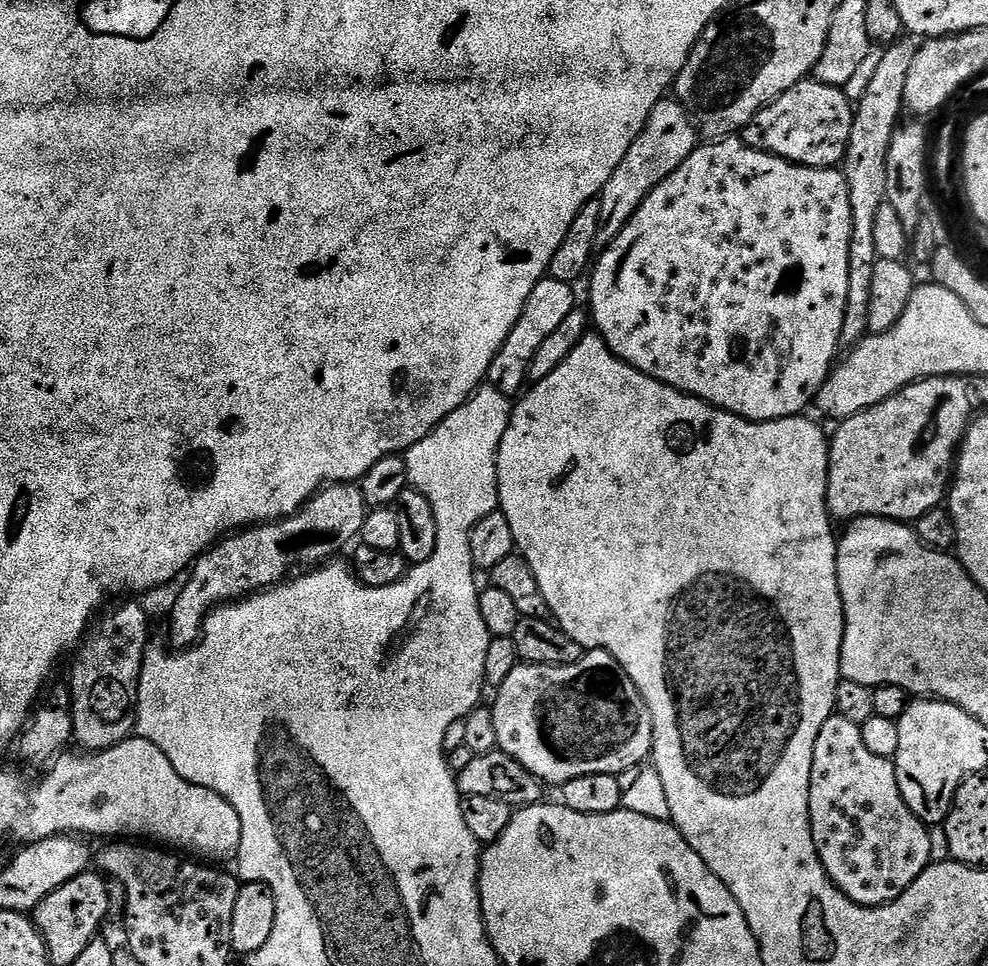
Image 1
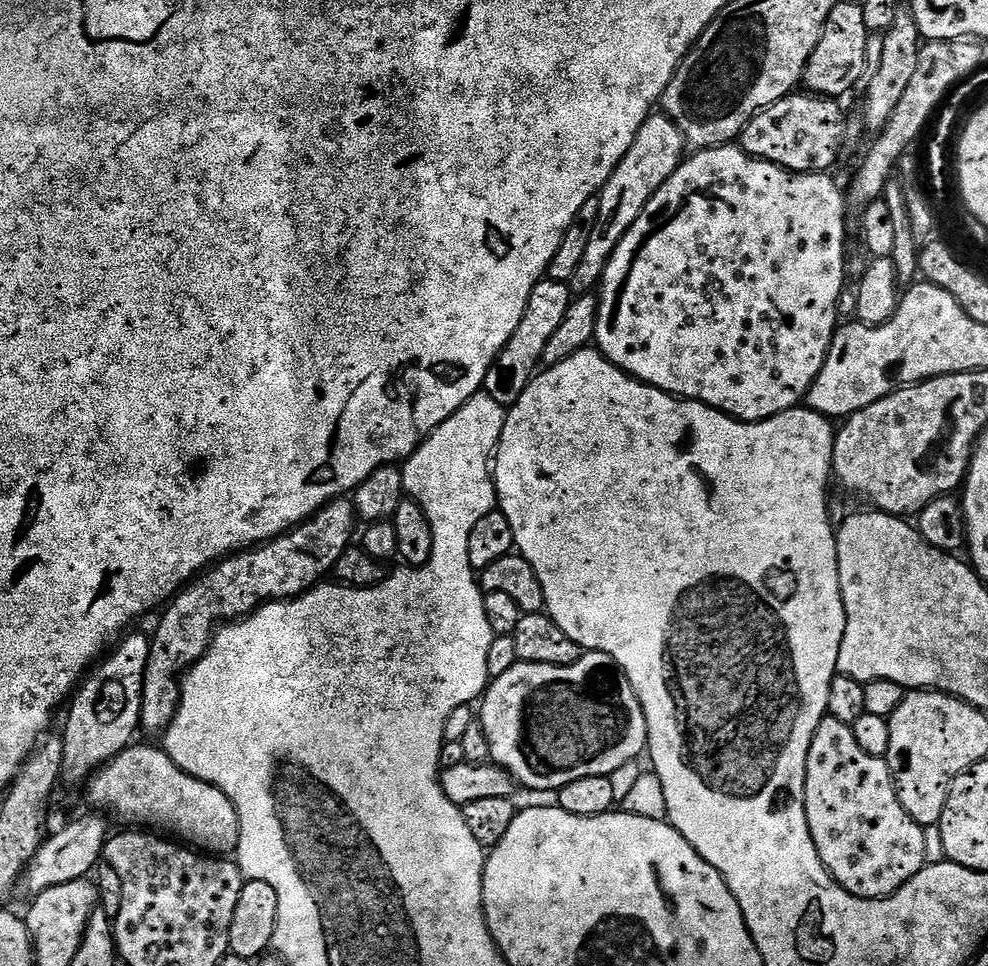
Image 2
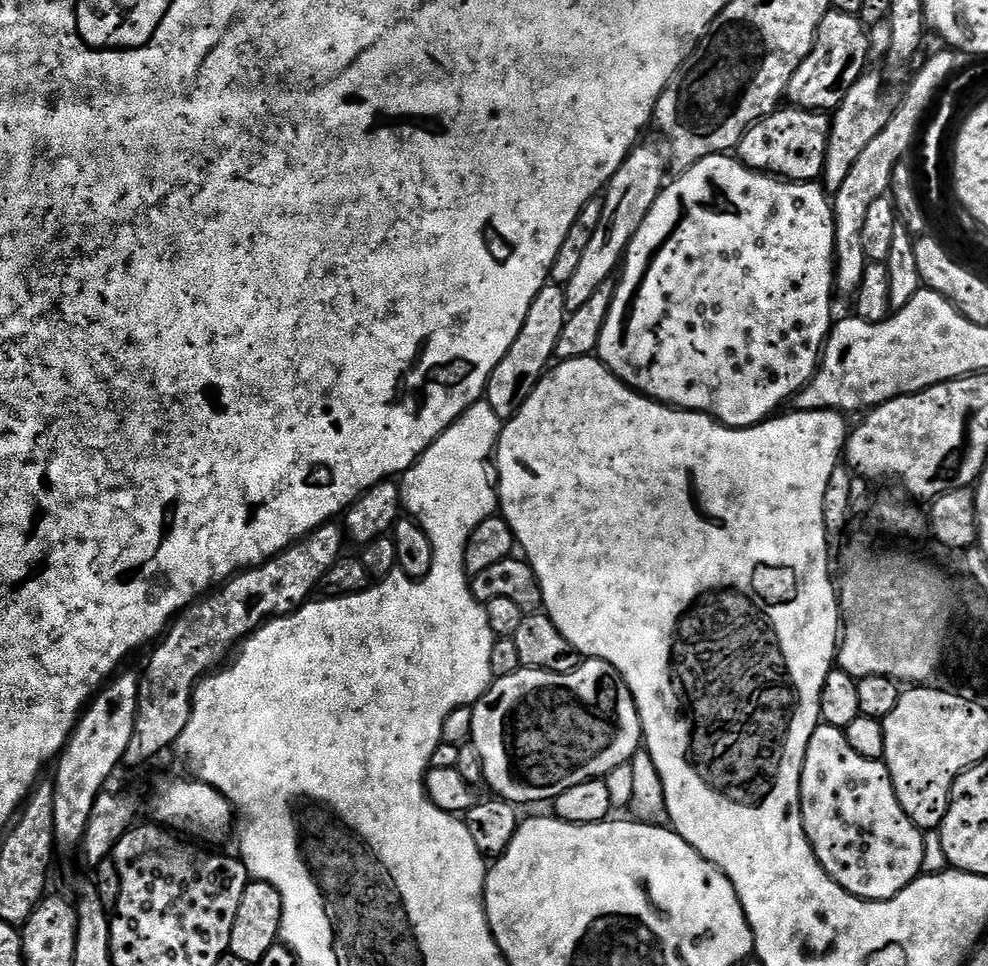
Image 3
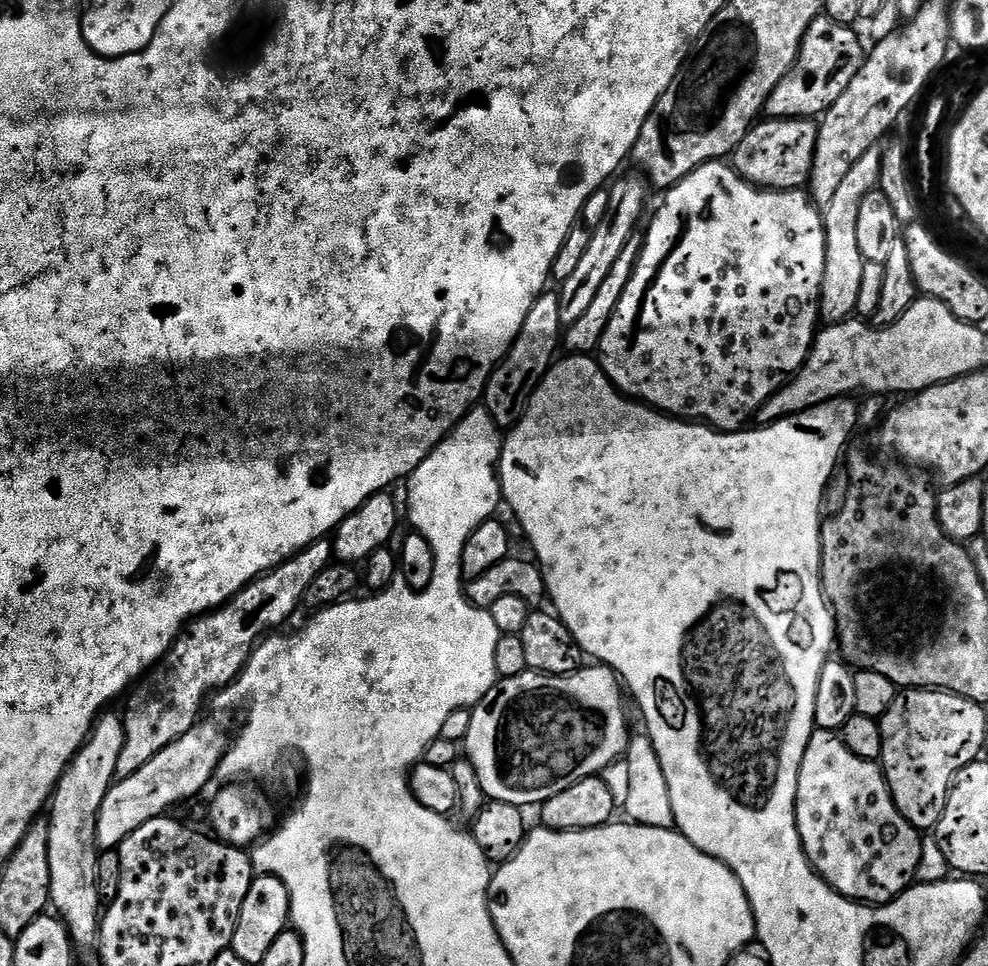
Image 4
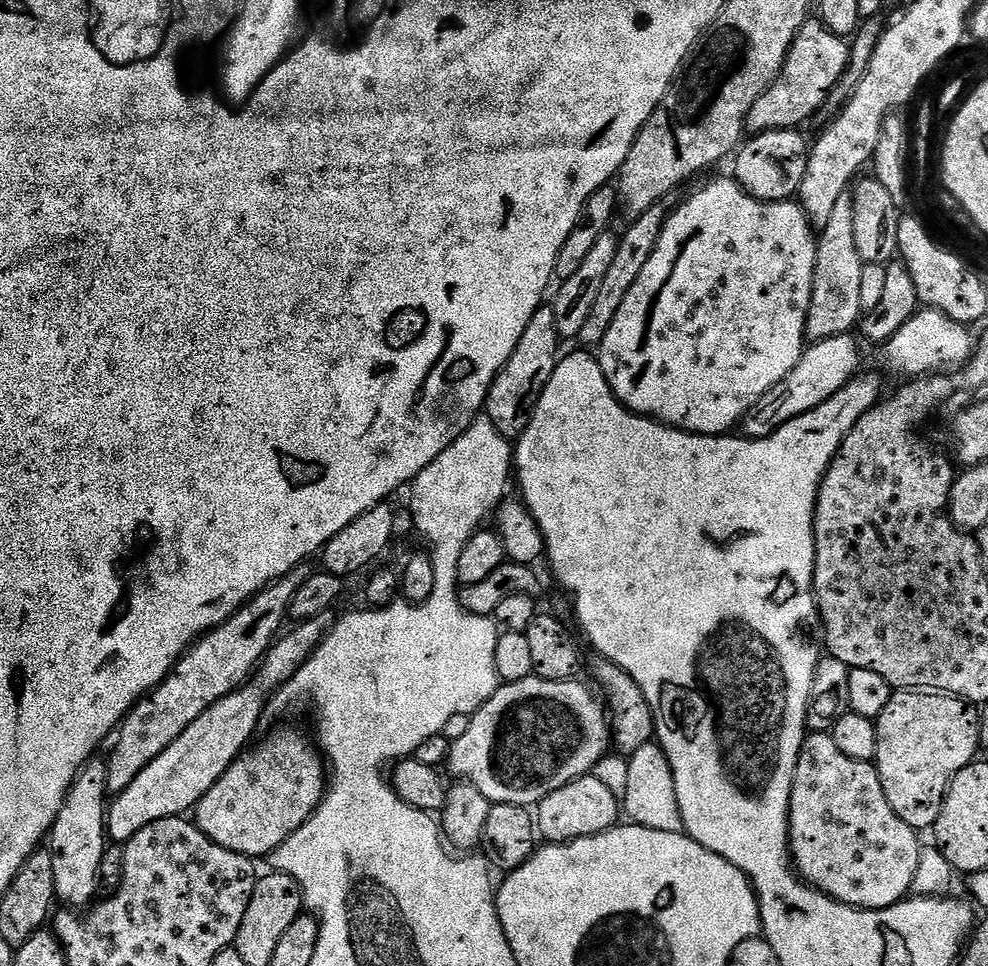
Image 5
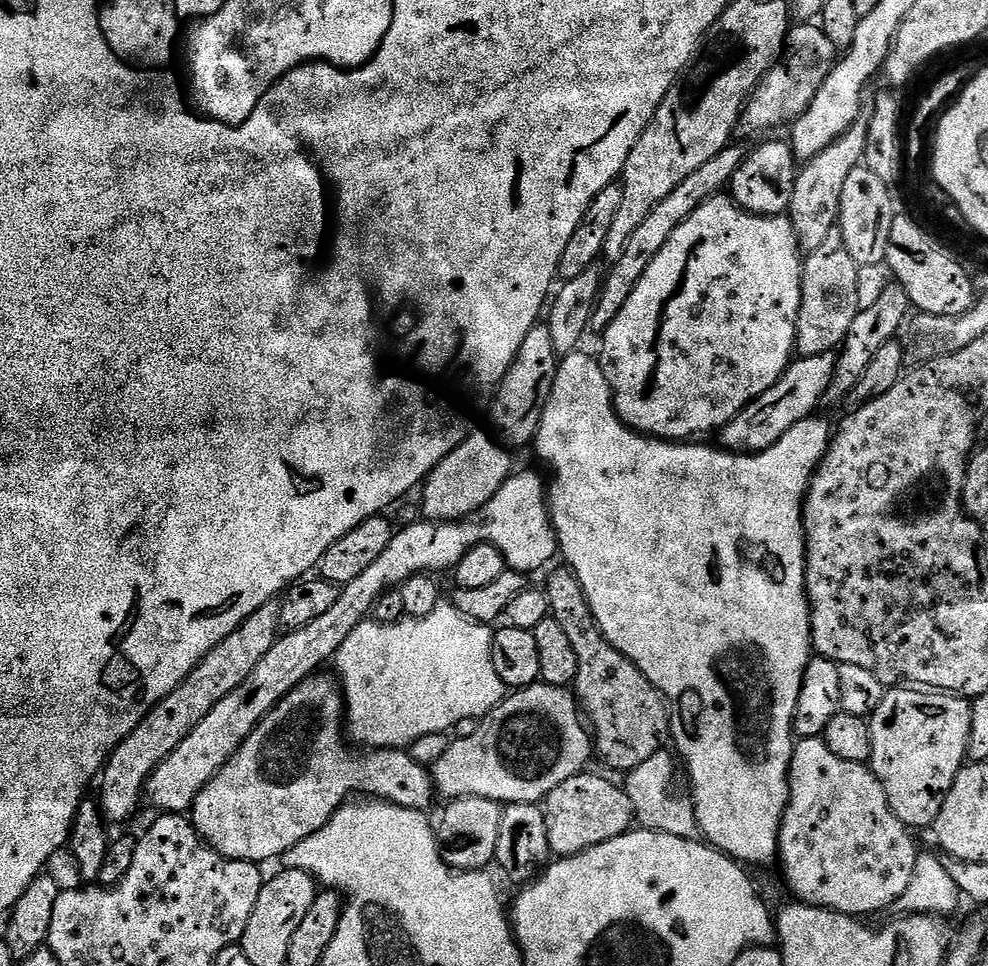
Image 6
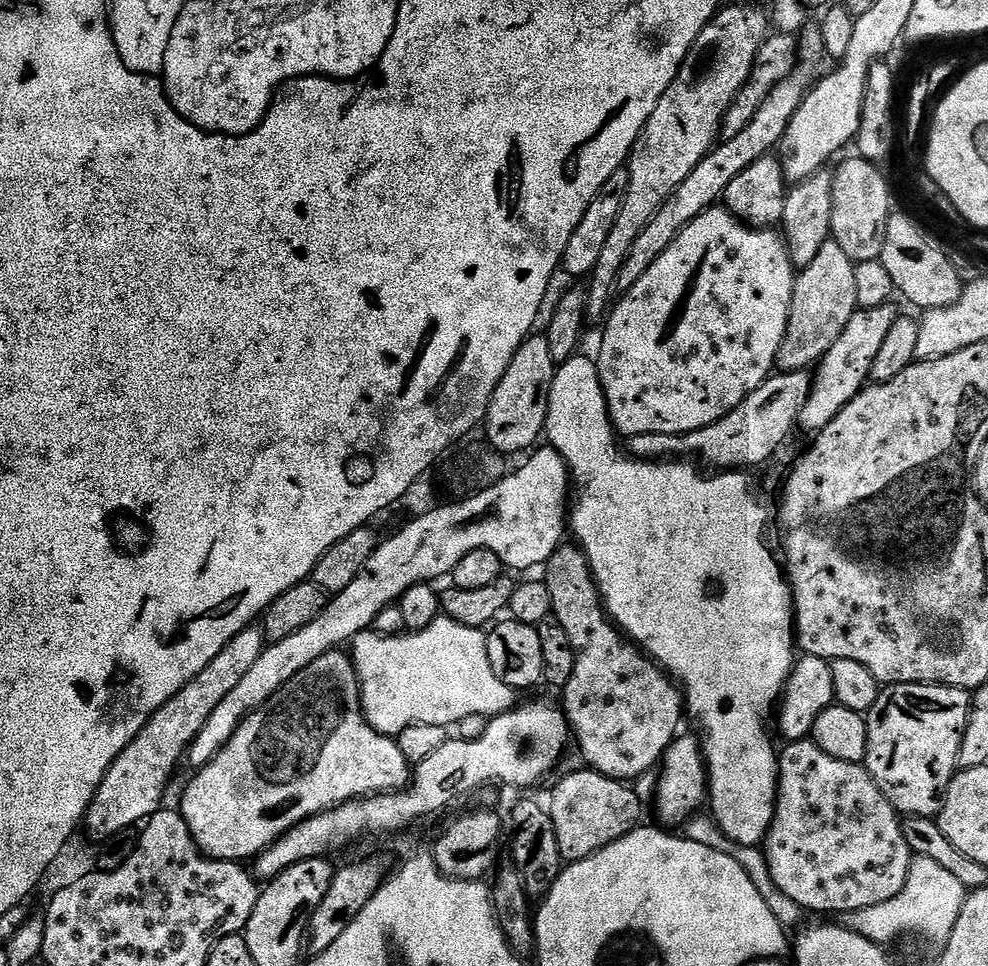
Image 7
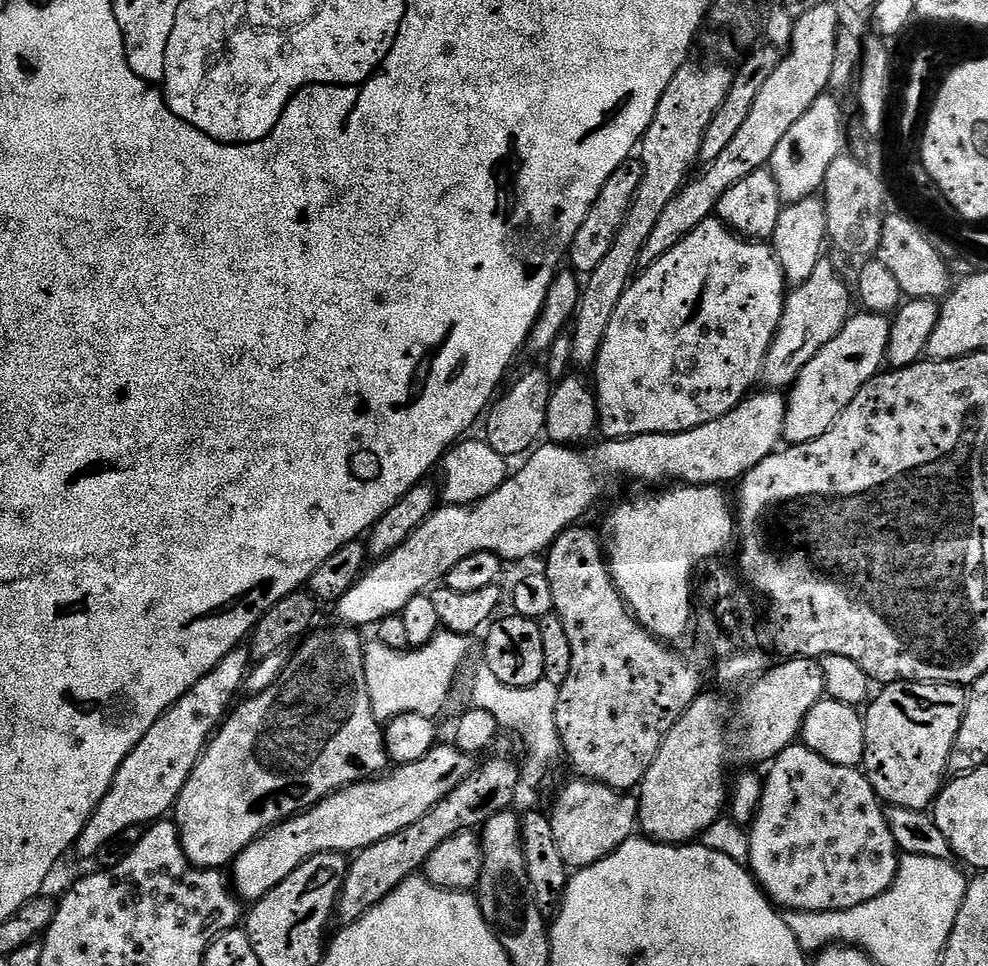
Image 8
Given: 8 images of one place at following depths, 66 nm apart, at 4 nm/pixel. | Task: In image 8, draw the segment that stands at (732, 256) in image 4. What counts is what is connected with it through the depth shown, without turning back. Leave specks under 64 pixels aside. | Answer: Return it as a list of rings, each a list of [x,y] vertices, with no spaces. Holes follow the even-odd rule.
[[[719,218],[702,222],[690,234],[686,234],[686,238],[682,238],[678,242],[678,246],[674,246],[674,250],[670,250],[670,254],[662,254],[662,258],[658,258],[658,262],[643,269],[633,279],[614,310],[614,318],[610,318],[610,326],[606,326],[604,341],[594,365],[594,371],[596,371],[594,395],[599,431],[601,433],[604,431],[603,435],[609,440],[625,440],[631,436],[641,436],[642,434],[685,432],[694,426],[714,422],[718,418],[722,418],[722,414],[734,410],[739,406],[740,401],[753,391],[752,383],[761,379],[768,347],[778,330],[778,322],[784,313],[785,299],[786,281],[782,274],[782,266],[778,266],[778,258],[767,243],[753,242],[737,236]]]

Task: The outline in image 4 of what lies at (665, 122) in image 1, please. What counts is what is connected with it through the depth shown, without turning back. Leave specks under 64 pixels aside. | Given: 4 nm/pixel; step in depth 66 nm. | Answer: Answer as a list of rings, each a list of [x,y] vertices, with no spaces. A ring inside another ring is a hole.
[[[621,175],[611,185],[606,214],[598,230],[594,230],[594,238],[590,238],[590,246],[586,249],[586,255],[581,258],[578,267],[574,269],[574,274],[570,274],[570,278],[566,278],[559,285],[560,313],[565,326],[578,322],[578,318],[582,318],[586,310],[590,310],[590,302],[593,301],[594,294],[598,294],[602,282],[606,282],[606,277],[610,275],[614,262],[618,262],[618,254],[622,254],[622,246],[626,246],[626,238],[630,238],[630,234],[638,231],[639,224],[636,223],[639,222],[640,215],[644,212],[644,199],[647,198],[649,189],[639,175],[636,175],[637,177],[623,176]]]

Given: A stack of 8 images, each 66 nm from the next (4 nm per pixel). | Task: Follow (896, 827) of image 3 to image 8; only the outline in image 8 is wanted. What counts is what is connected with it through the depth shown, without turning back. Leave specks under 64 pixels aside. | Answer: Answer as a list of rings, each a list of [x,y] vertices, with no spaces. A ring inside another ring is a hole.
[[[803,742],[782,750],[768,770],[760,809],[748,837],[750,871],[773,905],[790,912],[850,910],[885,892],[894,882],[902,853],[890,834],[885,805],[863,771],[826,762],[822,754],[814,754]]]

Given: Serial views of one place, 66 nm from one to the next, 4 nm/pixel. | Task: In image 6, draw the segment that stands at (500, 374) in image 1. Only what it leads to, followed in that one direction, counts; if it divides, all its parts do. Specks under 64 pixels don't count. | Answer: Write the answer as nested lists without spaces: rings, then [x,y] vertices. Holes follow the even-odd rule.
[[[538,322],[532,327],[530,334],[526,334],[522,346],[518,346],[518,354],[510,370],[506,370],[506,374],[500,379],[500,384],[490,401],[490,409],[492,408],[490,432],[499,443],[515,450],[524,448],[527,444],[529,447],[535,441],[548,395],[554,386],[557,363],[558,353],[552,332],[548,329],[547,323]]]

